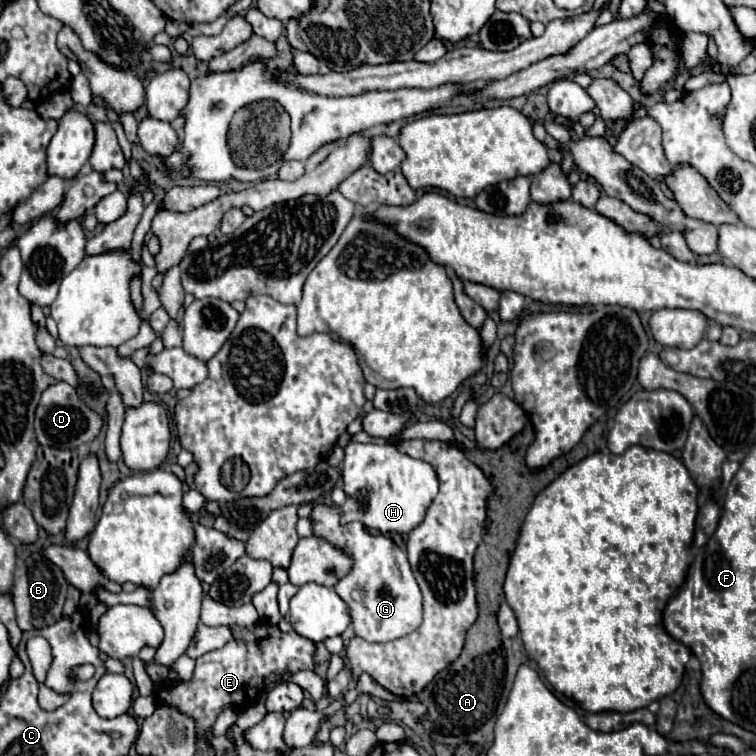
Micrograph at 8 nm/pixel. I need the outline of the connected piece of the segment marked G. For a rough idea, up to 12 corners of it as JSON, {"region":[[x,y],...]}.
{"region":[[315,504],[313,536],[353,560],[335,592],[355,634],[389,642],[421,624],[407,554]]}

